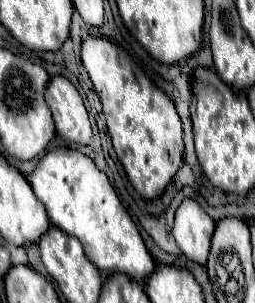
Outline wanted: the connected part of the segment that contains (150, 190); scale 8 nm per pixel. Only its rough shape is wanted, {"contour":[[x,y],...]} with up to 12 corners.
{"contour":[[82,42],[112,146],[142,198],[182,166],[182,122],[126,50]]}

